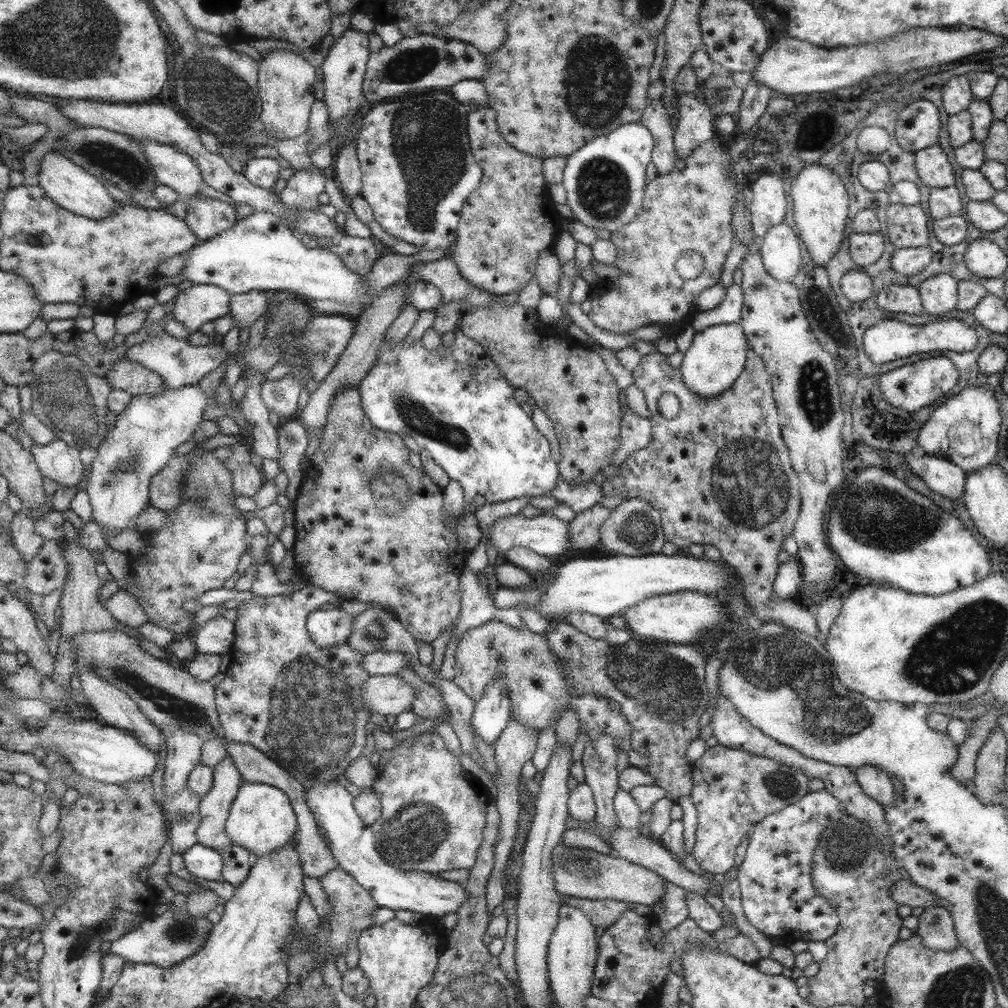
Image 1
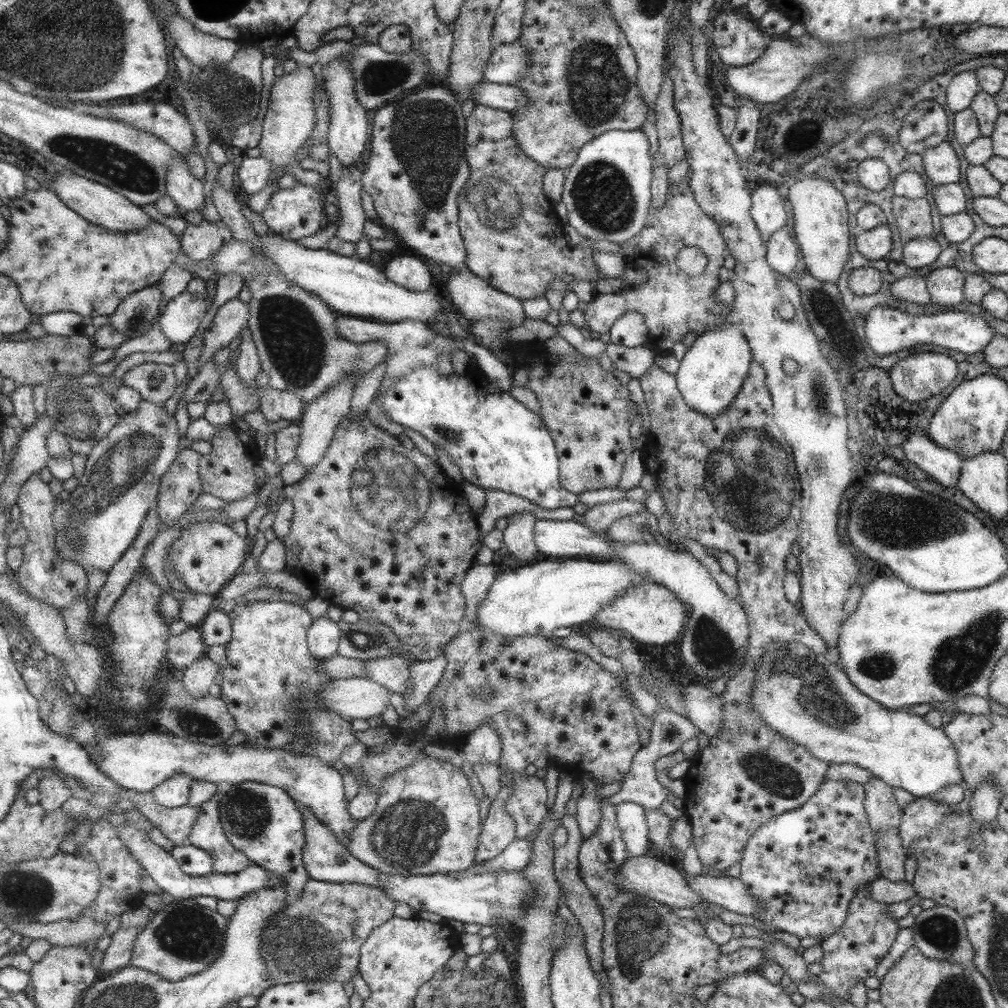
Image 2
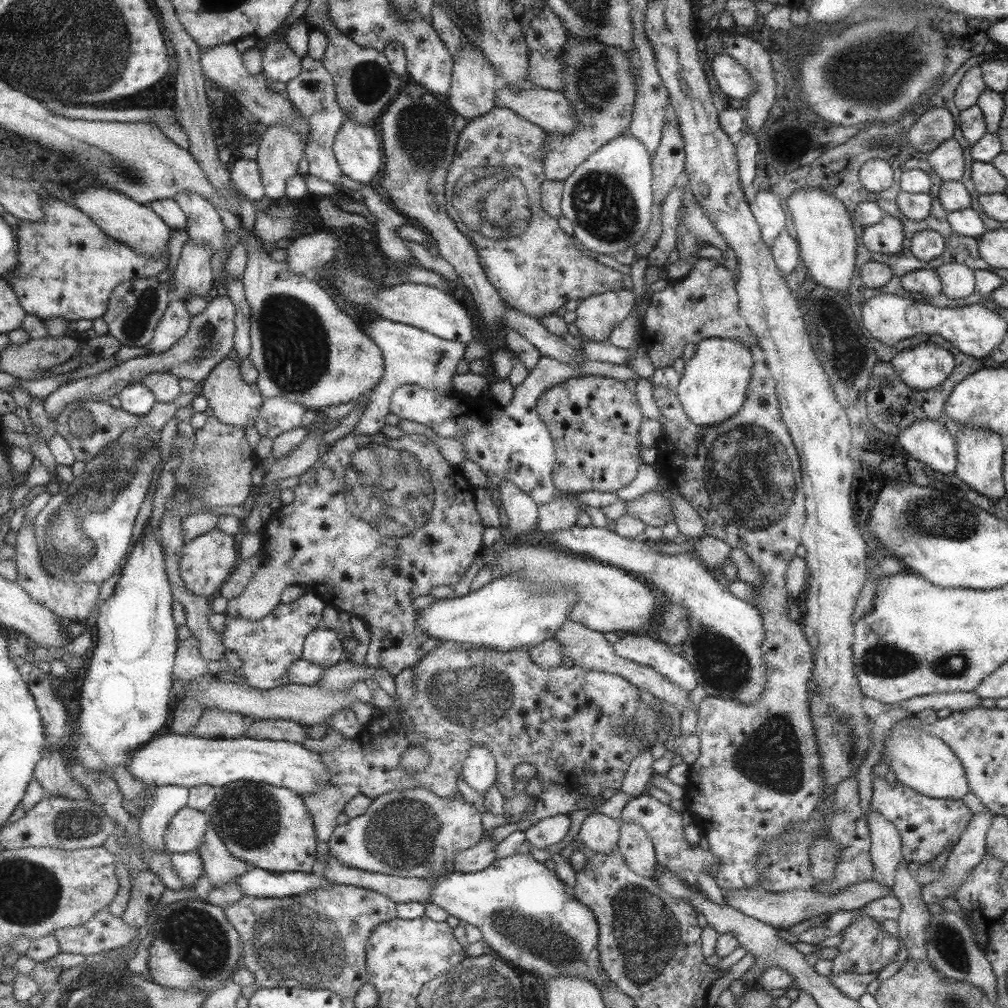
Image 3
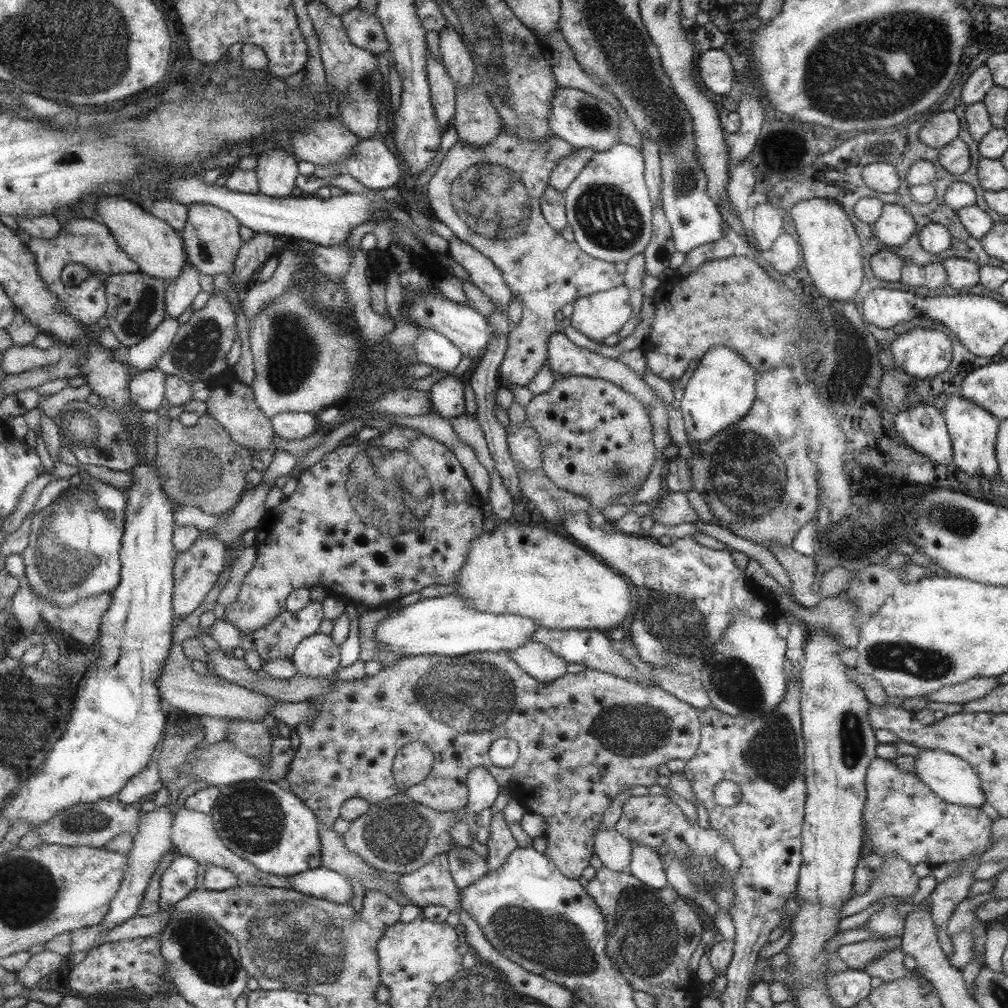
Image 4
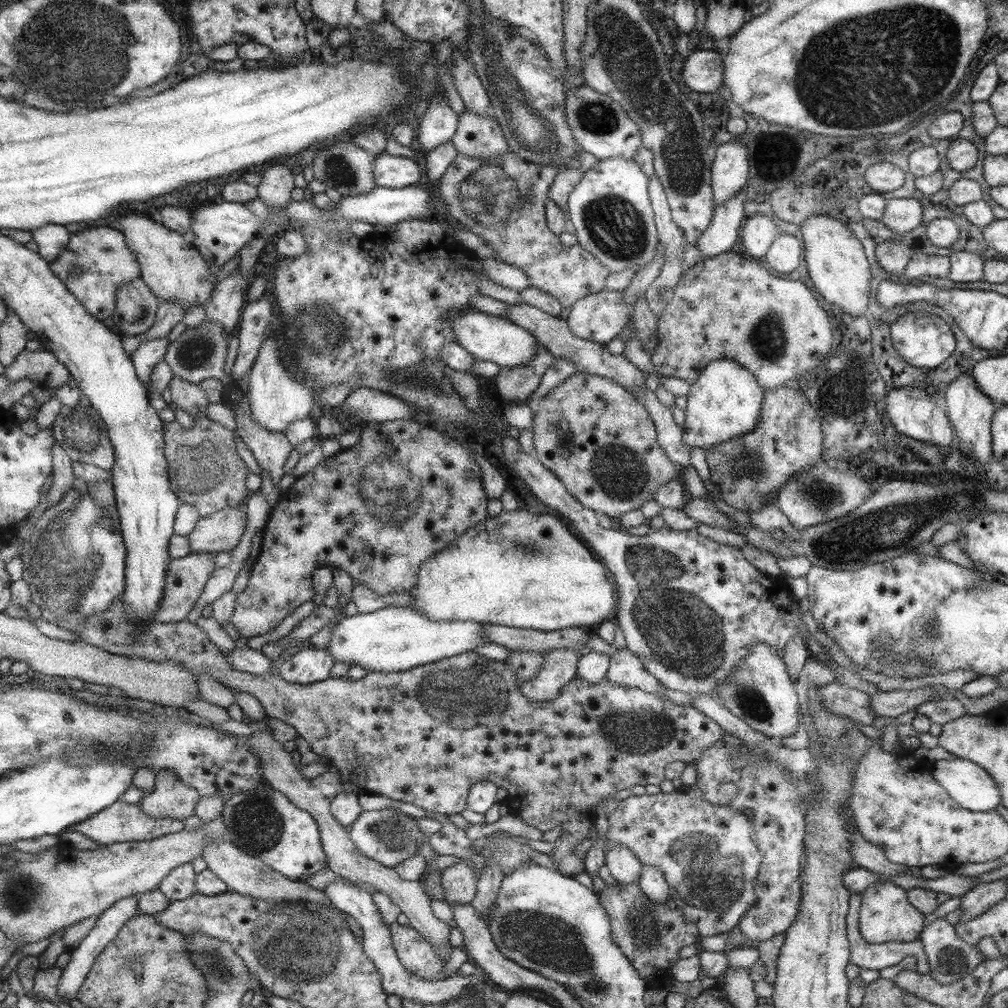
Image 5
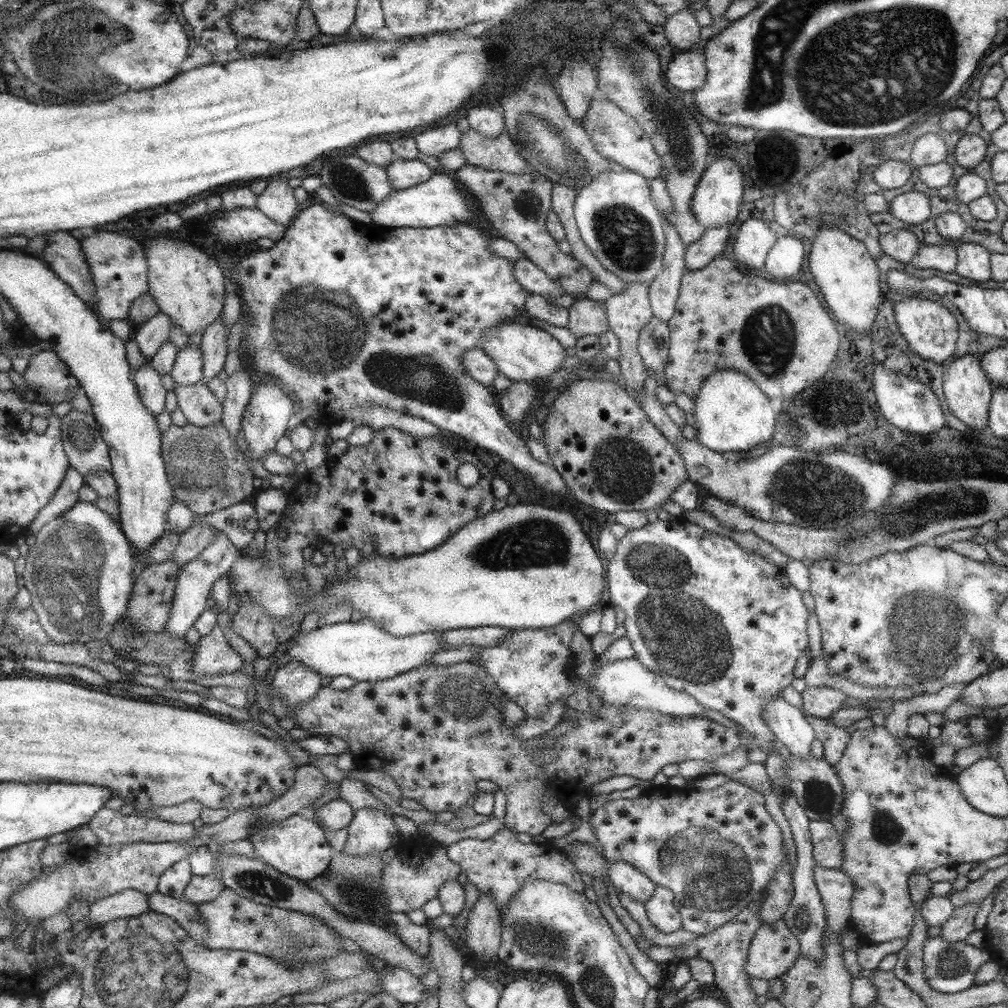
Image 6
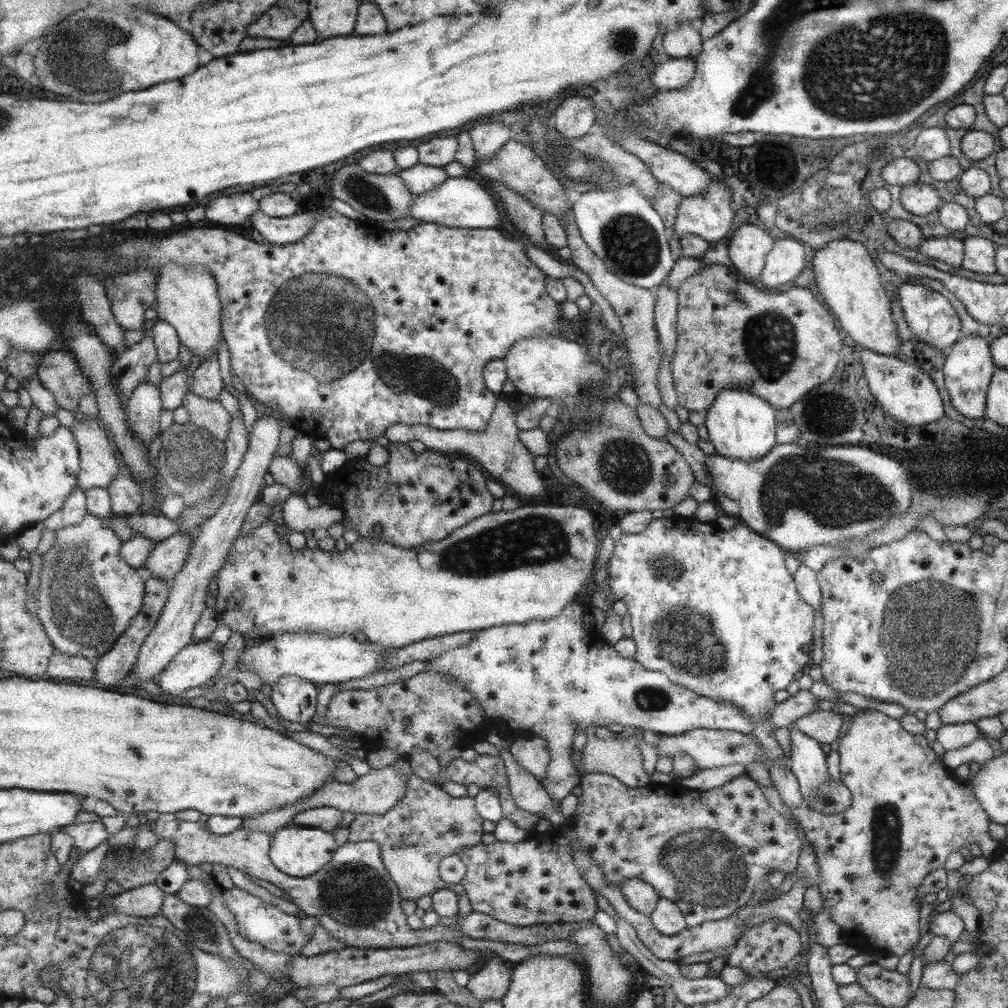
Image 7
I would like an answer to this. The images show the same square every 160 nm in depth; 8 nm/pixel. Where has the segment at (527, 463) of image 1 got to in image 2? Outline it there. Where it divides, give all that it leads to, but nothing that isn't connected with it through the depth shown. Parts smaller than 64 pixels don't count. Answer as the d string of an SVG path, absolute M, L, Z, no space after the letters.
M472 364L468 365L467 370L469 374L453 372L445 375L427 365L413 368L378 398L380 408L393 422L419 432L434 448L446 452L465 483L483 490L501 490L520 496L545 510L577 504L579 495L570 493L560 484L555 441L541 418L507 391L503 392L483 376L473 374L475 368Z

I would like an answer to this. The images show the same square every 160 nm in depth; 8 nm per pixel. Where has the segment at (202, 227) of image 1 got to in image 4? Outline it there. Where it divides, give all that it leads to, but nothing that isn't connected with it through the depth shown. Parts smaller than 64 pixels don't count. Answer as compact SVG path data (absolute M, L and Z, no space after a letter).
M191 265L185 268L181 278L167 283L167 317L179 318L191 304L194 304L193 300L202 291L201 276L200 271Z

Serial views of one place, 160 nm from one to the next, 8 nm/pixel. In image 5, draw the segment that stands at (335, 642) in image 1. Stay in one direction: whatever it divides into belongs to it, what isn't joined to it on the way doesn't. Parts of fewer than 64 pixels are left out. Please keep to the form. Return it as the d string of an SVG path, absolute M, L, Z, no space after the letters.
M309 645L279 663L277 674L291 684L315 684L331 678L336 658L327 648L317 649Z

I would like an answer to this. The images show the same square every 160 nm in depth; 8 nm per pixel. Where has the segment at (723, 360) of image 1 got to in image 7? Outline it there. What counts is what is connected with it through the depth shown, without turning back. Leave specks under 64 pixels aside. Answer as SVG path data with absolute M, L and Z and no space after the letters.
M724 388L713 397L713 402L705 412L704 426L708 441L714 446L714 454L742 461L754 461L768 454L775 447L775 412L773 406L761 397L738 388Z

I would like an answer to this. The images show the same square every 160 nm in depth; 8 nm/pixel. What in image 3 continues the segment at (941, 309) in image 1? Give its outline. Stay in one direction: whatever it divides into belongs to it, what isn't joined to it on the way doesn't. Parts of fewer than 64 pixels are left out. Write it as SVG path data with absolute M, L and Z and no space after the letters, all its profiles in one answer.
M946 263L934 270L941 285L940 293L945 298L961 299L974 292L974 270L967 266L958 263Z

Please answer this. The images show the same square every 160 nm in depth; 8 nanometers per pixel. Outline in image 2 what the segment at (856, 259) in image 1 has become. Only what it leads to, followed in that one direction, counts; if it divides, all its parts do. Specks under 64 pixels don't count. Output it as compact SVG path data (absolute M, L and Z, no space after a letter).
M886 225L855 235L855 248L866 260L875 261L884 258L891 248L891 231Z

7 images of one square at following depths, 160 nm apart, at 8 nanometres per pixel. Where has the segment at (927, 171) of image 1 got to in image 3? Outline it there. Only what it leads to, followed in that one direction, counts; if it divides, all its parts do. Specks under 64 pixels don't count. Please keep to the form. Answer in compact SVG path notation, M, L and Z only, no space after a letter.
M951 138L928 153L927 164L942 181L960 181L963 176L963 155L959 143Z

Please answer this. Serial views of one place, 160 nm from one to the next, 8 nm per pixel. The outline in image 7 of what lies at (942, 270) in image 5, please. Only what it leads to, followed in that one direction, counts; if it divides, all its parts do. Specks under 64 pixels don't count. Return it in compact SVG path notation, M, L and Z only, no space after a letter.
M932 237L924 239L917 252L951 267L959 267L962 264L963 244L952 237Z

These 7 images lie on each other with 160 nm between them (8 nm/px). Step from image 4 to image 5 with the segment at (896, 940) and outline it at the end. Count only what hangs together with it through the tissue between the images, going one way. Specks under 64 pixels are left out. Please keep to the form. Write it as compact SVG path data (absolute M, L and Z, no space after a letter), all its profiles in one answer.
M849 893L848 911L846 914L846 939L850 952L849 963L865 970L883 970L896 965L907 956L914 956L917 969L921 974L930 973L922 942L918 939L901 942L887 941L873 944L863 940L858 931L858 914L863 893Z

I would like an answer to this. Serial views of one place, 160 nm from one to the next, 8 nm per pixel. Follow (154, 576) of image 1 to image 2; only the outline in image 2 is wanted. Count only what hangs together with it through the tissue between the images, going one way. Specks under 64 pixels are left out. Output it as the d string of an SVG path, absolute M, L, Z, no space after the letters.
M189 522L182 530L179 540L172 544L168 554L174 566L174 573L195 592L218 593L237 577L250 554L248 539L235 532L235 529L217 522Z

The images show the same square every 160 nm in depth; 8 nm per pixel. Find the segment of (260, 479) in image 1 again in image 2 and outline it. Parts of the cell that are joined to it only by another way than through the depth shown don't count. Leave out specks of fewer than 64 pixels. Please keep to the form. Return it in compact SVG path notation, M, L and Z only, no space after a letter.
M230 423L221 425L211 444L211 453L202 455L200 462L200 478L204 492L231 503L257 492L262 481L255 476L255 464L261 458L256 437Z

